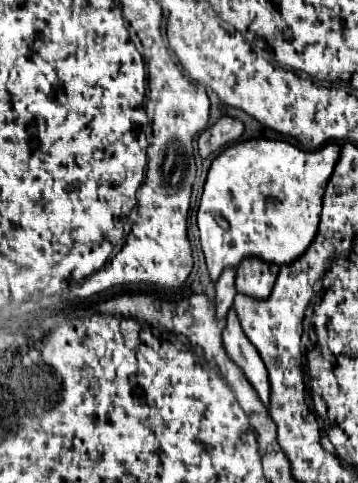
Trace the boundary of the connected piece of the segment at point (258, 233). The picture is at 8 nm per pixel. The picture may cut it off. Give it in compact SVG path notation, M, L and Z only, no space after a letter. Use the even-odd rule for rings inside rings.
M248 139L226 147L210 165L198 207L200 241L210 277L216 281L226 267L238 267L244 257L258 257L276 265L298 259L316 235L324 187L338 157L340 145L336 143L328 143L316 151L304 151L288 141L274 139Z

